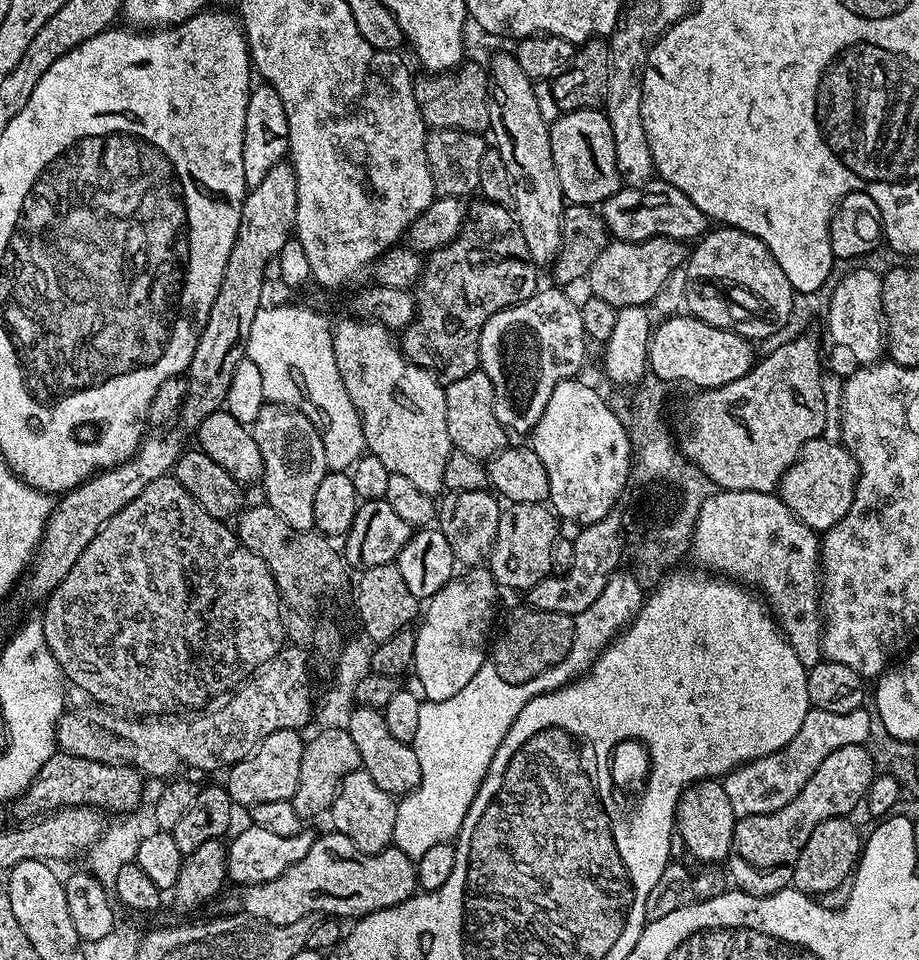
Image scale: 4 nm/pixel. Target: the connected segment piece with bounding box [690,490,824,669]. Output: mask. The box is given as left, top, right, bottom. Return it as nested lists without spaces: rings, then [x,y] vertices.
[[[718,490],[703,502],[697,526],[693,532],[691,559],[696,559],[701,569],[719,574],[733,582],[751,586],[766,597],[766,603],[784,637],[798,654],[804,668],[820,663],[824,647],[824,622],[822,619],[822,569],[820,567],[821,537],[806,522],[802,522],[771,492],[726,492]]]

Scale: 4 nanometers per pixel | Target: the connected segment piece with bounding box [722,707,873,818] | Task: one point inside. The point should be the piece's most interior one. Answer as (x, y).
(764, 785)

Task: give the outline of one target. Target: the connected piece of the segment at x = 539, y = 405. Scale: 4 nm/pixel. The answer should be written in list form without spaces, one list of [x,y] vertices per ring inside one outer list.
[[[560,286],[541,287],[526,302],[503,308],[494,314],[482,326],[480,331],[480,367],[479,371],[490,378],[494,386],[494,410],[498,422],[509,433],[531,433],[533,426],[542,418],[542,410],[546,410],[546,402],[550,402],[550,394],[558,382],[575,377],[576,372],[584,364],[584,342],[586,335],[583,328],[581,305],[567,296]]]

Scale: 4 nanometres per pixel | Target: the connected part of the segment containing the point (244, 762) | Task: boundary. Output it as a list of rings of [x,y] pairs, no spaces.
[[[295,728],[274,730],[274,734],[267,736],[249,756],[242,758],[237,764],[233,764],[227,769],[226,787],[233,805],[251,806],[262,802],[282,802],[292,799],[294,790],[298,790],[298,773],[302,771],[302,754],[306,743],[305,737],[302,738],[300,735],[301,733]]]

